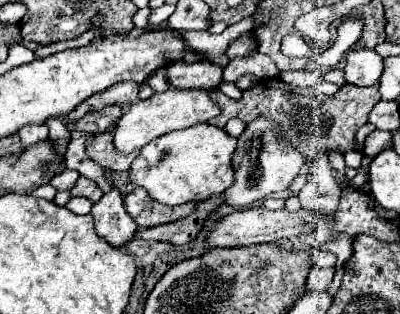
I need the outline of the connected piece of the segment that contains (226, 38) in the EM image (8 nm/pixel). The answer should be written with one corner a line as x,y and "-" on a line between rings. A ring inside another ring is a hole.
249,16
233,26
229,26
225,32
221,34
211,34
211,32
181,32
189,44
189,48
201,56
203,60
217,64
221,68
225,68
229,64
229,58
225,54
225,48
239,38
243,32
249,32
249,26
255,26
255,20

